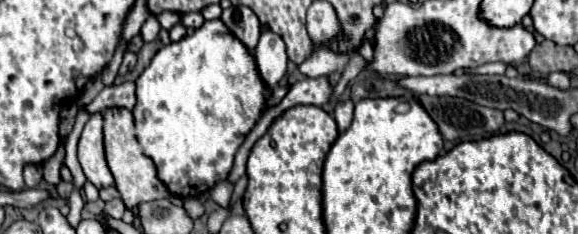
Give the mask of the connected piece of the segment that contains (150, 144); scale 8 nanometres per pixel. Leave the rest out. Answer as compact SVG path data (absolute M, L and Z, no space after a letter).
M209 20L191 36L187 34L179 42L163 46L135 80L135 86L135 136L143 154L153 160L157 178L173 196L179 198L197 198L211 190L213 184L229 176L237 148L257 124L265 106L265 84L259 78L251 52L229 34L221 20Z

